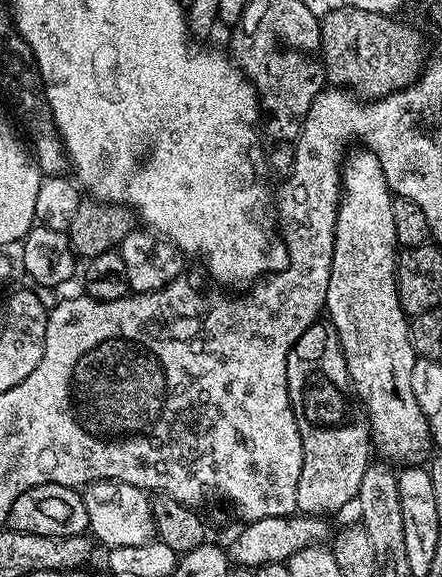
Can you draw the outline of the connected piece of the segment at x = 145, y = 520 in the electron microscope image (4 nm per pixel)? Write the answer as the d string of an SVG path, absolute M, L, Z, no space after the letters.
M101 479L95 483L86 484L82 491L82 500L84 501L84 509L88 509L89 534L99 544L102 542L103 548L144 545L145 543L155 542L156 532L154 529L154 514L152 513L152 499L147 492L142 491L136 485L128 485L115 479Z

